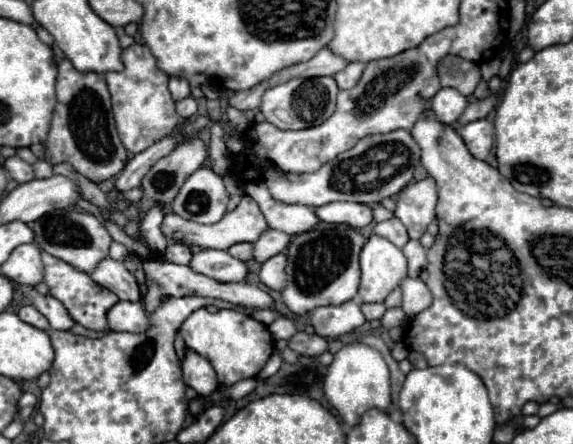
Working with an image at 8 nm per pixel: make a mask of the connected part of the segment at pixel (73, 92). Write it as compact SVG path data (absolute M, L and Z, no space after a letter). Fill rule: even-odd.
M68 59L58 61L58 79L56 79L56 109L50 125L50 133L44 141L46 161L50 165L70 163L80 175L88 177L94 183L102 183L116 173L120 173L128 161L128 153L118 137L110 93L100 73L80 73Z

